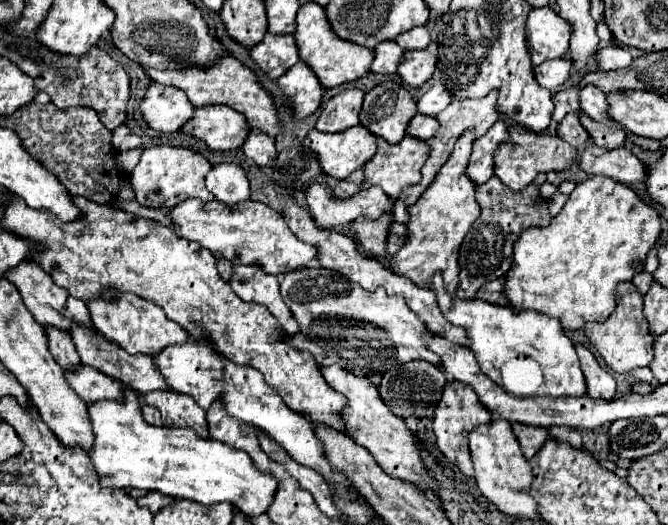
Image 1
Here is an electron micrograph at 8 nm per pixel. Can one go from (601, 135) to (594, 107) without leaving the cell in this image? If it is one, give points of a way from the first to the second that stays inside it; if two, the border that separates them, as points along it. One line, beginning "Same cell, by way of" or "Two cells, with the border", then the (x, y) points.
Two cells, with the border (580, 110), (584, 111), (588, 116), (590, 116), (590, 118), (593, 118), (597, 121), (602, 121), (605, 125), (610, 125), (614, 128), (619, 127)

